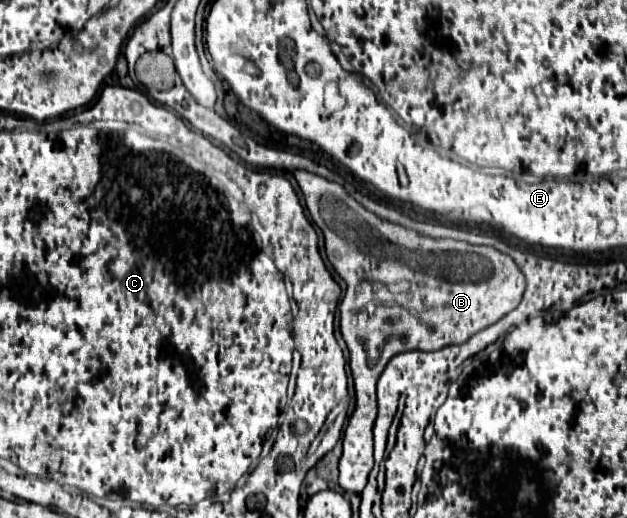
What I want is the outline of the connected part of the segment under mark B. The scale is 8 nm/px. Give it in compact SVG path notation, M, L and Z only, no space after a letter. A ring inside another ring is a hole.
M294 171L294 177L304 193L306 207L314 219L314 223L322 229L326 241L326 255L338 275L346 281L348 289L344 299L340 301L340 331L350 351L350 371L356 387L356 409L348 419L344 431L344 451L340 457L340 485L348 493L360 493L366 487L368 473L372 471L374 457L372 457L372 427L376 421L376 381L396 353L404 351L436 351L446 345L458 345L468 341L478 331L494 325L500 317L516 309L522 299L526 281L514 261L496 251L494 247L484 245L470 245L464 241L454 239L432 239L418 235L412 229L382 221L374 213L360 207L338 183L330 183L320 175L308 171ZM386 277L400 277L398 281L414 281L408 291L392 293L386 285L380 285L372 279Z

